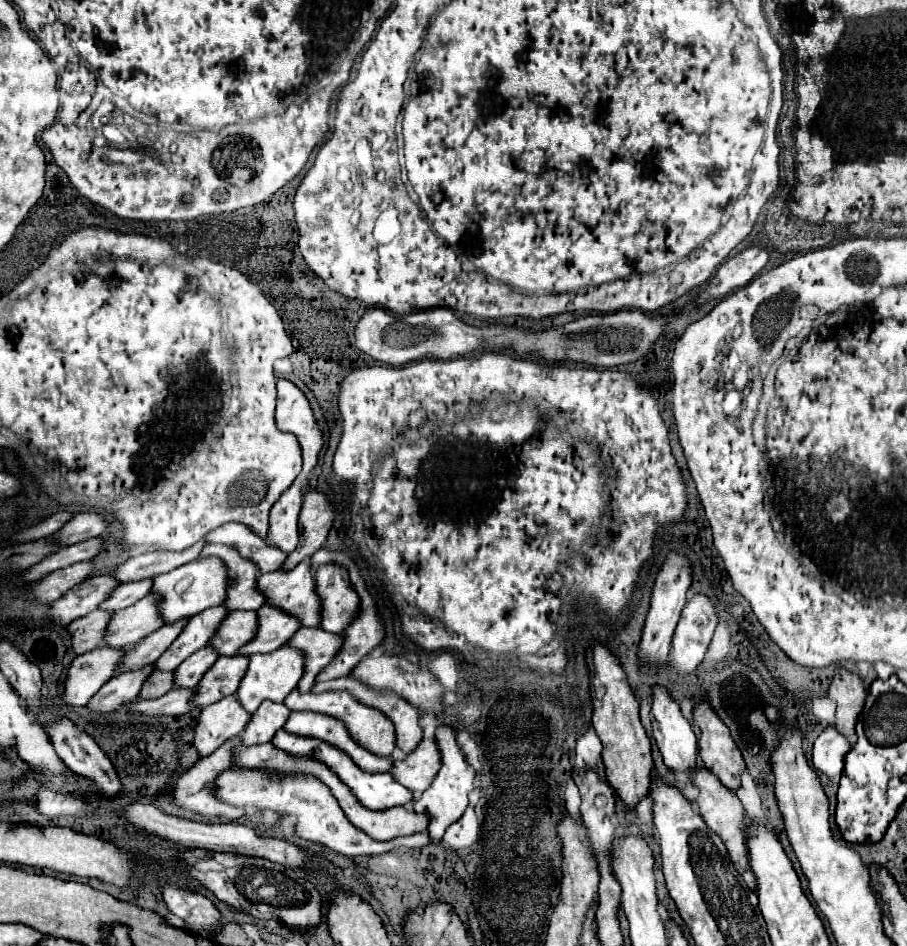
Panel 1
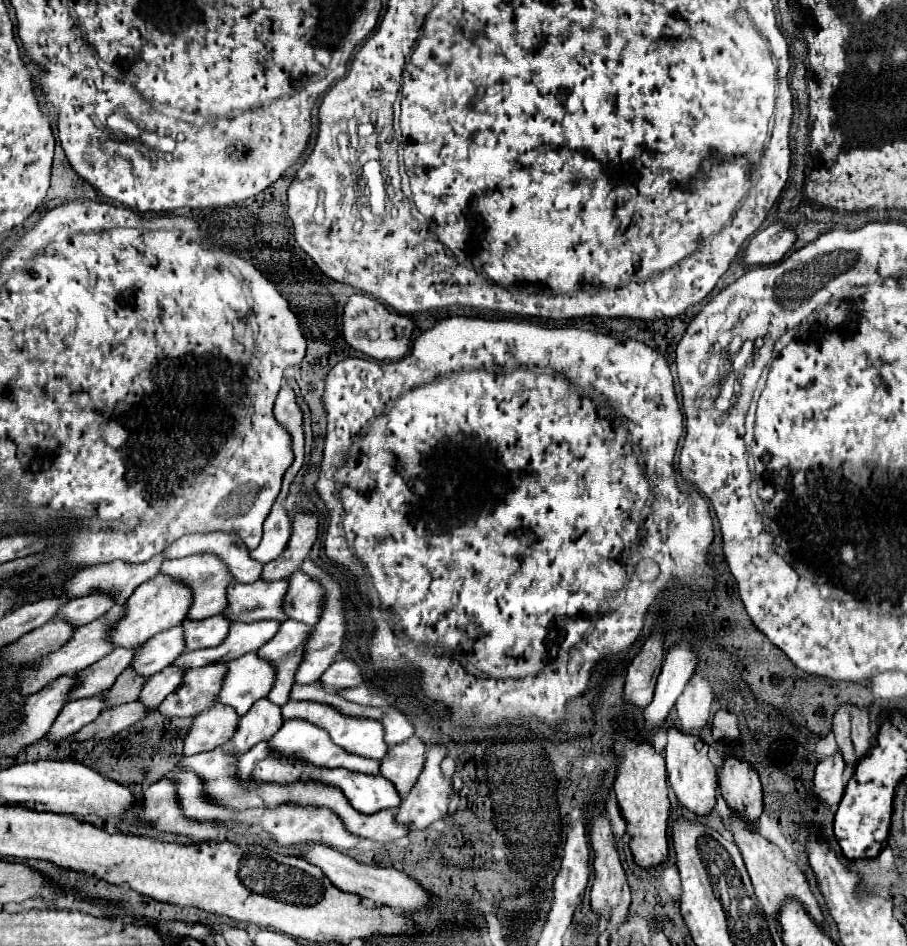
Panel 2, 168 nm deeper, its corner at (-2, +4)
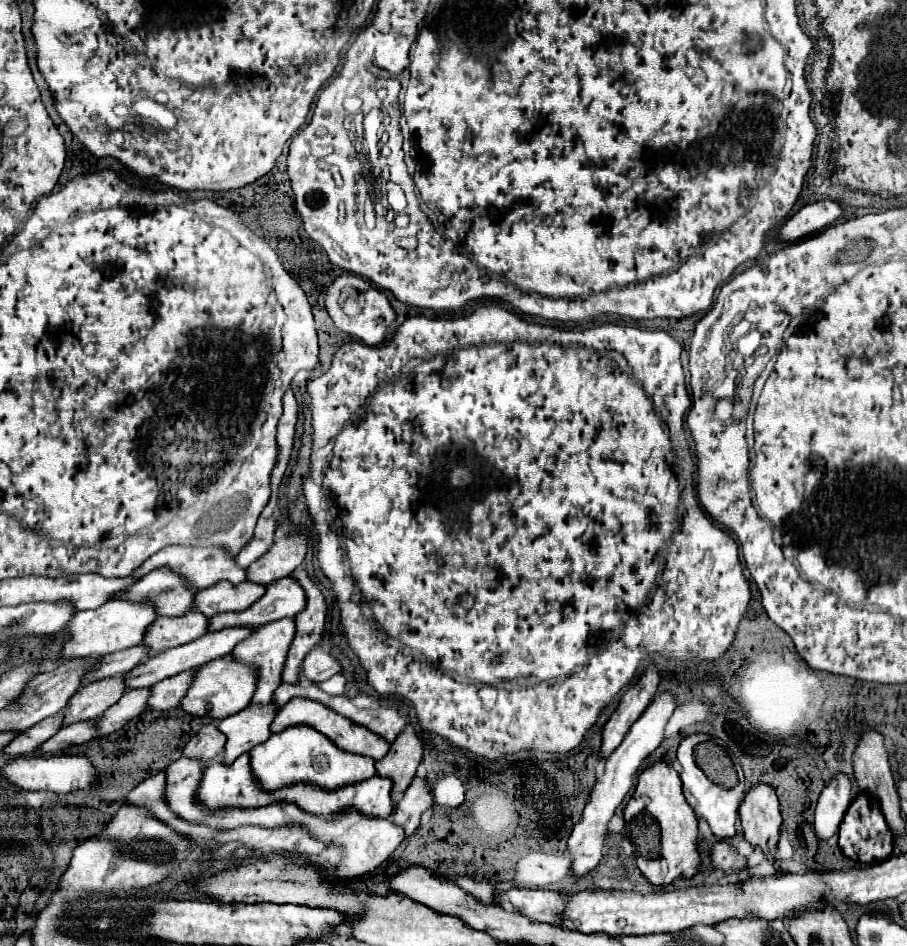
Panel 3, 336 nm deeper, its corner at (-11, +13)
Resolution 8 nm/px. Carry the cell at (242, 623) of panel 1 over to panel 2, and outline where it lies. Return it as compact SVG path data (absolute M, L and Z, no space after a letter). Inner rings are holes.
M213 615L207 619L199 619L199 621L187 619L183 625L185 625L187 651L193 651L193 649L217 647L219 643L223 643L233 623L225 615Z

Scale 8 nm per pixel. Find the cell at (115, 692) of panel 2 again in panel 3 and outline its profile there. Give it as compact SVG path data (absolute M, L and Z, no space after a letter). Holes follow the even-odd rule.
M118 676L84 686L68 700L68 706L62 712L62 726L98 718L106 712L106 708L116 704L124 692L124 682Z

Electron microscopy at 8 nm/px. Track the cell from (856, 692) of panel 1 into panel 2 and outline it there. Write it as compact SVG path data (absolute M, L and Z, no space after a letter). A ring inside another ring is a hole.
M843 703L835 709L833 733L837 737L839 751L847 763L857 763L871 747L869 709L853 703Z

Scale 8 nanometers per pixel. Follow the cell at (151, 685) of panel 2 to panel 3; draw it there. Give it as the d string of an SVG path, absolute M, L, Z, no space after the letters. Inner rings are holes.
M144 688L144 690L128 690L114 706L110 706L96 720L96 732L100 736L110 736L112 732L120 730L128 720L136 718L142 712L142 708L146 706L148 696L150 696L150 688Z

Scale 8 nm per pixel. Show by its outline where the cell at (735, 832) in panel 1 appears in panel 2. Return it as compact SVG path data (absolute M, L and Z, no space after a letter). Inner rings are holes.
M731 811L731 817L727 819L725 827L731 831L733 835L733 841L735 845L739 847L741 855L743 855L743 861L745 861L745 867L749 871L749 877L751 877L751 883L753 883L753 889L755 889L755 895L757 899L761 901L763 909L775 917L775 913L779 911L783 899L787 897L795 897L803 903L803 907L807 909L807 913L811 913L811 917L817 921L817 923L823 923L823 915L821 915L821 909L819 909L819 903L815 899L815 895L811 893L809 889L809 883L803 875L803 871L799 869L797 863L791 863L783 849L777 847L775 843L771 843L769 839L765 839L759 831L751 831L751 827L747 827L747 823L743 823L743 819L735 819L735 811Z

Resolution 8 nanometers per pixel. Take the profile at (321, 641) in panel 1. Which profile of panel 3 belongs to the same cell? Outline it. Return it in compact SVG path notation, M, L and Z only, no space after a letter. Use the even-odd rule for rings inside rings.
M282 618L276 622L270 622L268 626L260 626L252 632L252 638L244 638L244 642L240 642L240 646L236 646L236 650L232 650L232 658L244 664L252 664L256 666L256 692L252 696L252 704L268 704L272 700L272 692L276 690L276 686L280 684L280 672L288 654L288 646L294 638L294 620L292 618Z

